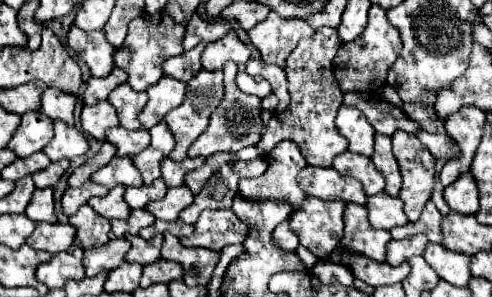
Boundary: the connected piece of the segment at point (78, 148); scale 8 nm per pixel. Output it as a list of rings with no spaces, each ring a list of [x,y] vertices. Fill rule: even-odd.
[[[54,121],[54,137],[42,151],[50,157],[50,161],[74,159],[88,151],[88,139],[78,129],[66,127],[66,123]]]

